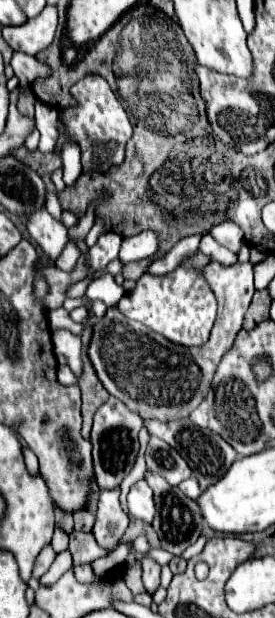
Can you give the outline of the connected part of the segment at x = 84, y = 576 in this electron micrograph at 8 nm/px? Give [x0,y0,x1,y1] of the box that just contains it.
[72,565,102,583]

